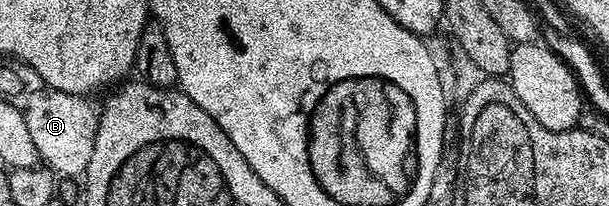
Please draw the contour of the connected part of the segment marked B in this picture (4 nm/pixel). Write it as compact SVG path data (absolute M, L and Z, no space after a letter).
M45 90L33 92L27 97L29 99L24 104L23 113L39 158L61 176L83 176L91 162L92 148L95 147L97 110L81 94Z

